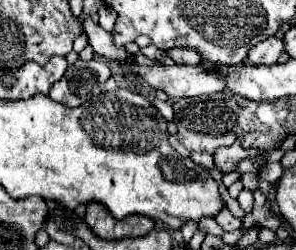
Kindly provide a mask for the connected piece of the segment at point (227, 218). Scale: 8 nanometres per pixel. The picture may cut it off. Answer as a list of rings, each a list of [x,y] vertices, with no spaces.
[[[221,208],[219,214],[215,216],[215,222],[217,222],[225,232],[231,232],[231,230],[235,230],[235,228],[241,226],[241,220],[235,218],[235,216],[229,212],[229,208]]]

